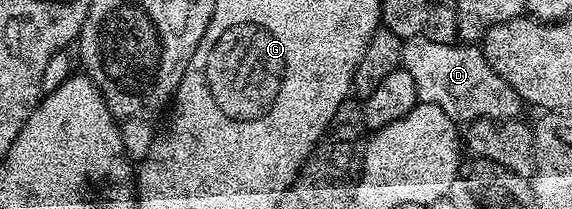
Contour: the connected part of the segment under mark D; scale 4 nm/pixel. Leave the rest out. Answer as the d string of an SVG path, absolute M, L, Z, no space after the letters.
M416 37L405 41L401 67L404 67L414 80L417 99L421 103L438 106L454 121L464 124L479 119L510 120L521 115L520 95L493 70L477 45L430 42L429 39Z

